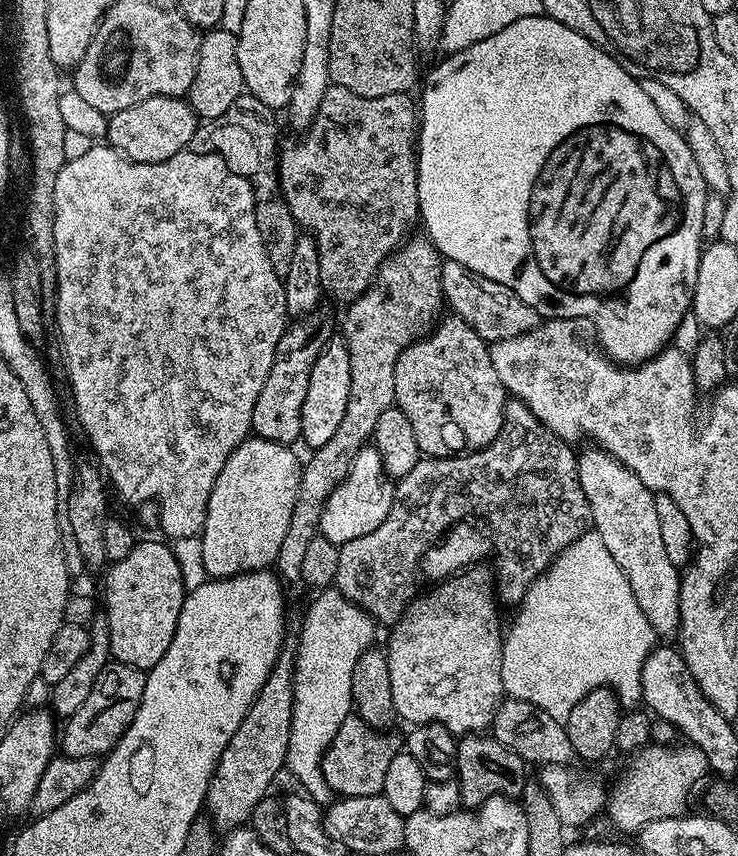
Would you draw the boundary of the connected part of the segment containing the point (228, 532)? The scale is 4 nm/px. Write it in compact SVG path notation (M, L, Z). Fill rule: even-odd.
M253 435L243 440L232 451L214 490L210 490L210 502L206 506L206 522L199 538L202 542L202 563L206 574L214 580L230 578L243 572L259 572L275 565L278 549L286 539L286 529L290 526L290 514L294 511L294 498L300 496L301 457L292 453L293 449L286 444L263 440Z

